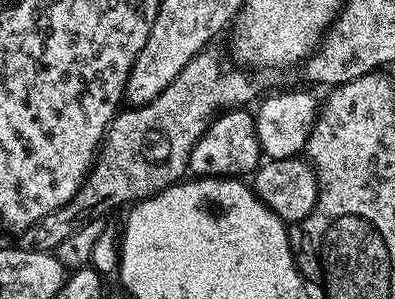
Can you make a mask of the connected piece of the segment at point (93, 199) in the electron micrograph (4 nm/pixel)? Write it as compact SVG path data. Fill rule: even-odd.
M212 49L199 50L182 68L182 72L178 72L178 76L170 80L167 88L158 96L154 96L154 100L150 100L144 106L129 105L117 113L104 134L104 141L87 178L80 185L80 191L62 208L50 212L42 221L35 222L30 228L19 231L19 249L54 252L58 244L66 240L66 236L78 232L78 228L90 224L96 218L104 218L107 210L112 210L115 206L127 207L129 204L139 202L142 198L154 196L168 186L174 185L175 182L181 181L189 173L190 152L194 152L194 144L198 144L198 140L206 132L206 128L212 124L217 113L225 108L251 107L265 93L264 78L260 75L263 73L241 68Z

